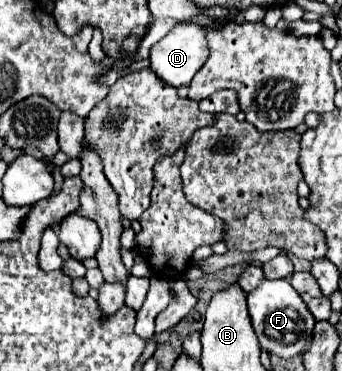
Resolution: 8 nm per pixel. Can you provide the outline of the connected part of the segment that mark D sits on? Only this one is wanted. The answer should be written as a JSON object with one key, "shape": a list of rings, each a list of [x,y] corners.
{"shape":[[[178,23],[164,39],[160,39],[156,45],[152,45],[148,59],[150,59],[150,69],[158,77],[162,77],[164,83],[168,83],[172,87],[190,85],[190,81],[194,79],[198,69],[208,59],[208,45],[206,45],[202,27],[194,25],[194,23]]]}

